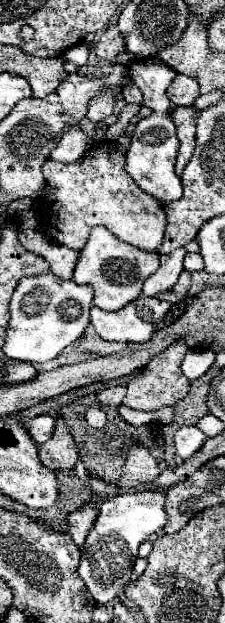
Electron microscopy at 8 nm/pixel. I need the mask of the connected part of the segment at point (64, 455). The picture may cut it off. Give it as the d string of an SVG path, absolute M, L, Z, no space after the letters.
M56 416L52 438L38 448L38 458L50 470L72 470L74 468L76 458L80 458L80 454L78 454L74 438L70 436L70 430L64 418Z

